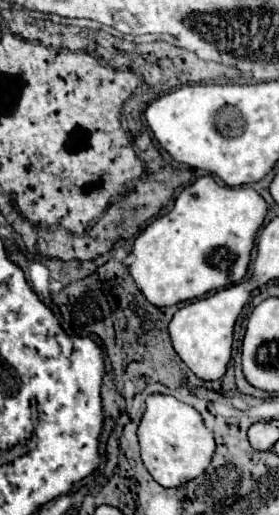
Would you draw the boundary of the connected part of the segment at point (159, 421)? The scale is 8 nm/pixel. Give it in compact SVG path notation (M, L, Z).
M149 395L147 409L139 425L141 459L151 477L161 487L183 487L187 481L199 477L209 465L215 453L213 433L205 427L201 415L187 403L181 403L173 395Z

